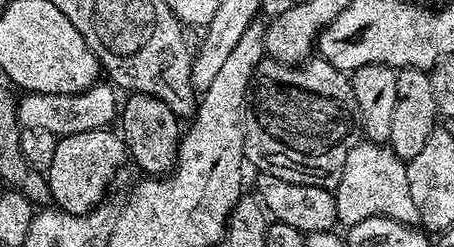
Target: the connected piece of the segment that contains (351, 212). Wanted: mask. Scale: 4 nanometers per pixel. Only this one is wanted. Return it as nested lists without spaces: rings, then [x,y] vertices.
[[[361,142],[353,146],[349,158],[345,158],[345,170],[341,170],[341,182],[333,191],[340,225],[350,226],[378,216],[412,226],[419,224],[417,206],[413,194],[409,194],[406,163],[387,144]]]

